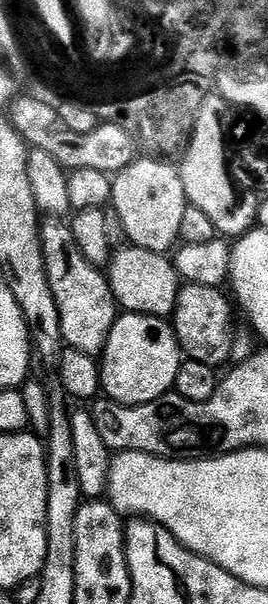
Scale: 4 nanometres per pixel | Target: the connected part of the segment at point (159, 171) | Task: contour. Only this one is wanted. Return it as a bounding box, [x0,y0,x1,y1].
[111,159,188,254]

